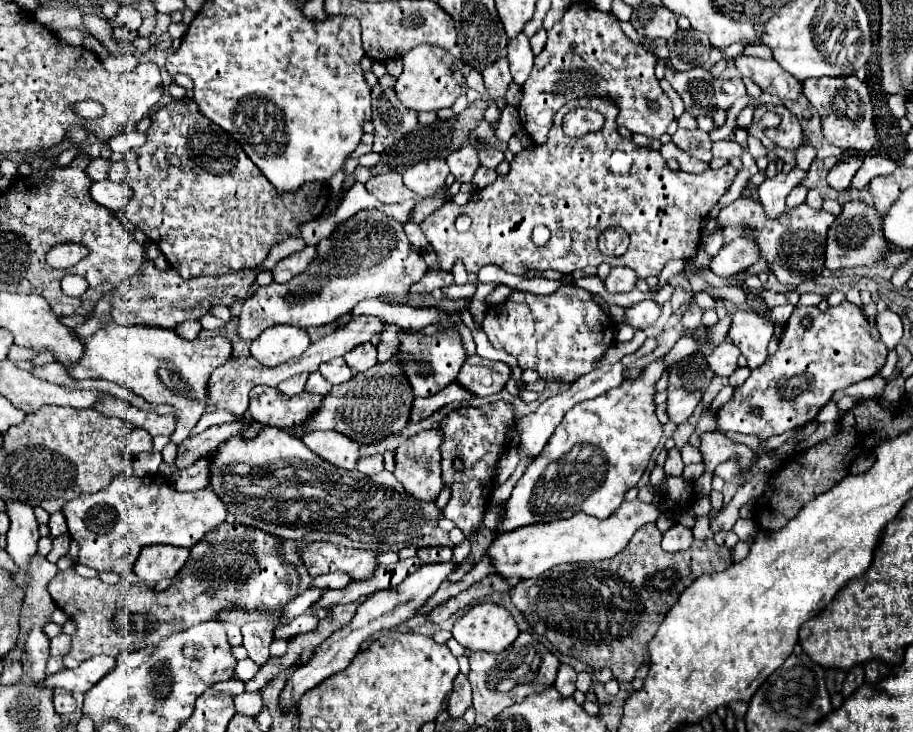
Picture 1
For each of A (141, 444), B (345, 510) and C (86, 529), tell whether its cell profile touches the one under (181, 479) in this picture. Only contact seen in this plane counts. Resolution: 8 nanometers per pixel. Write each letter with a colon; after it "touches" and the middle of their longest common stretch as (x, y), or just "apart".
A: apart
B: touches (209, 469)
C: touches (185, 491)

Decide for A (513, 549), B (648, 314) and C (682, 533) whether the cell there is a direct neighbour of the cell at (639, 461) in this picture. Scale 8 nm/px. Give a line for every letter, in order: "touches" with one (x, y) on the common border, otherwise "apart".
A: touches (564, 518)
B: apart
C: apart

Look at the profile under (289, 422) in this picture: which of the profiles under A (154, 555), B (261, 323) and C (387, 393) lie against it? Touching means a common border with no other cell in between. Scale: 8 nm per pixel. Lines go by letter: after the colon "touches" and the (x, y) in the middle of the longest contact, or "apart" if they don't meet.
A: apart
B: apart
C: touches (307, 416)

